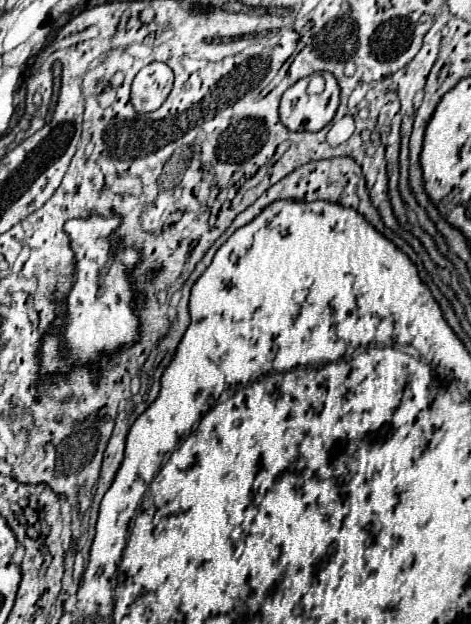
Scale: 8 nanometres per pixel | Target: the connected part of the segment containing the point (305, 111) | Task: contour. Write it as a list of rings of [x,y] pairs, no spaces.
[[[322,72],[326,88],[322,94],[306,94],[308,78],[298,80],[290,86],[280,100],[280,120],[288,130],[310,130],[318,132],[336,114],[340,102],[340,88],[330,72]]]

